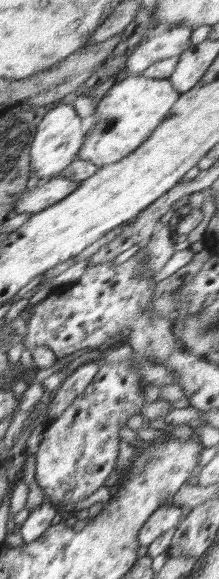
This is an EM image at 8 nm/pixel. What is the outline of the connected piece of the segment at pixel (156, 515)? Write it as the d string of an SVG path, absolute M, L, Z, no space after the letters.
M162 505L155 510L142 525L138 535L140 547L148 547L156 538L181 523L182 507L178 505Z

